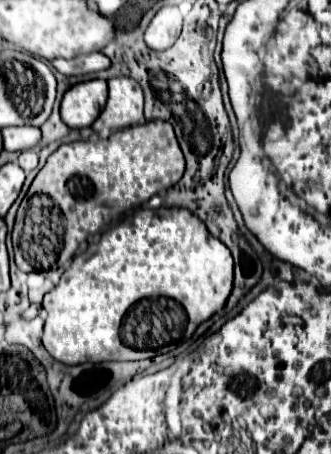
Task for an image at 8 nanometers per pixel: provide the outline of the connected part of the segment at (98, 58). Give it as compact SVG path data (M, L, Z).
M94 52L94 54L86 54L86 56L76 56L72 60L54 58L54 60L50 60L50 64L54 66L54 70L58 70L64 76L90 74L90 72L100 72L100 70L110 68L110 60L102 52Z

